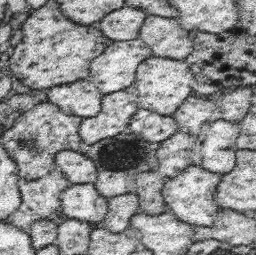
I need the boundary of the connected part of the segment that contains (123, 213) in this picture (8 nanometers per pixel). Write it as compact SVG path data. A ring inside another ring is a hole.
M135 193L108 198L108 211L98 224L99 229L120 233L130 227L130 218L139 212L139 199Z

